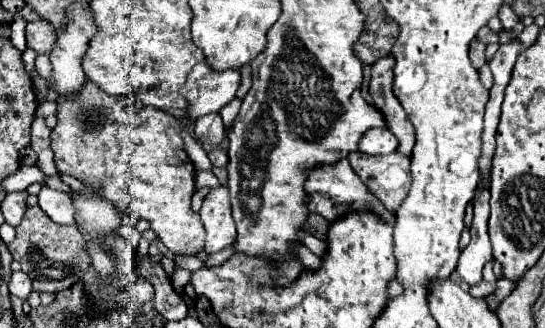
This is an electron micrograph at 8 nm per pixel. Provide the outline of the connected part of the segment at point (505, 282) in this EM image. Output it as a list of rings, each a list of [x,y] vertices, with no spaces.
[[[502,277],[502,279],[498,279],[498,289],[496,289],[492,295],[500,301],[500,299],[504,299],[504,297],[508,297],[508,295],[512,293],[512,289],[516,287],[516,283],[518,283],[518,281],[510,281],[510,279]]]

